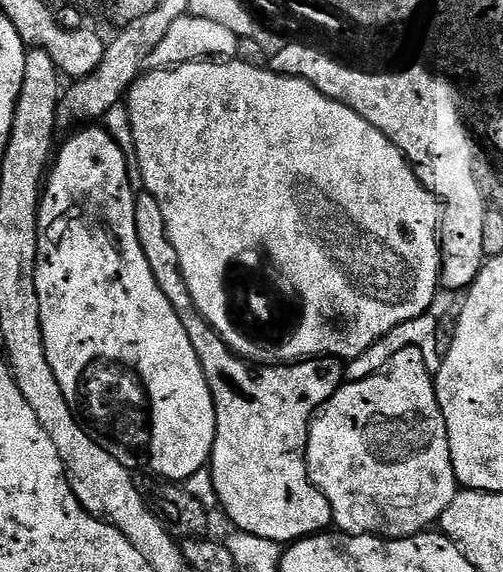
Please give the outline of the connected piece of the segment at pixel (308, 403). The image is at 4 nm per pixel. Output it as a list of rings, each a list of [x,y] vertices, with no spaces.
[[[142,190],[135,195],[134,205],[136,206],[136,234],[140,238],[140,250],[144,250],[144,258],[148,258],[148,266],[152,269],[152,278],[156,278],[156,286],[160,286],[160,290],[164,290],[164,298],[168,298],[168,302],[172,302],[172,310],[176,310],[180,322],[184,322],[184,330],[188,330],[188,339],[192,342],[192,350],[196,350],[196,358],[200,358],[204,378],[212,390],[214,409],[216,410],[216,438],[214,439],[214,449],[210,451],[208,467],[214,479],[219,505],[223,509],[226,507],[226,516],[234,523],[233,527],[237,531],[256,534],[256,538],[268,538],[272,542],[283,546],[289,545],[296,540],[302,540],[305,536],[317,536],[325,533],[331,527],[334,515],[328,506],[328,498],[324,498],[324,494],[320,494],[320,490],[316,490],[316,486],[310,480],[310,475],[306,469],[306,443],[308,442],[312,417],[325,405],[326,401],[331,400],[337,394],[338,389],[344,383],[343,361],[336,356],[316,356],[301,359],[298,369],[291,368],[290,370],[276,370],[275,372],[249,372],[244,370],[243,364],[237,364],[234,356],[229,356],[232,352],[230,346],[220,338],[220,334],[207,322],[204,314],[200,314],[200,310],[196,310],[196,302],[192,302],[192,294],[188,294],[188,286],[184,282],[181,270],[178,269],[176,246],[172,246],[172,242],[168,238],[168,226],[164,226],[164,213],[160,211],[160,205],[156,202],[156,198],[152,198],[152,194]]]

